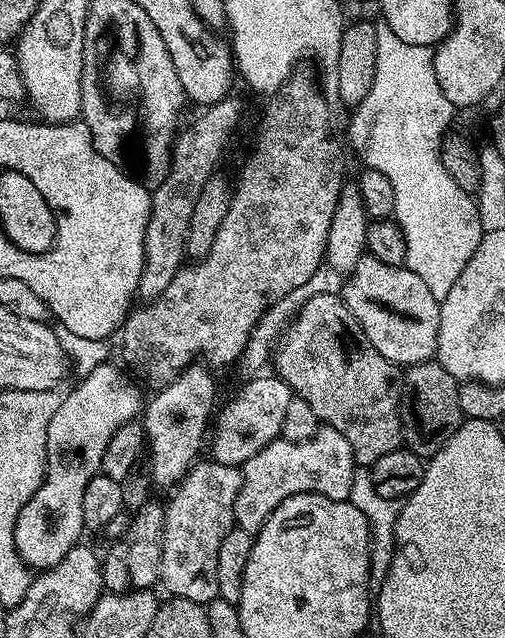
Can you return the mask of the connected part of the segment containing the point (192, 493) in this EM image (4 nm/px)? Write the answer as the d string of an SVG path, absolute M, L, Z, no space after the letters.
M212 459L198 460L193 468L181 478L179 484L172 490L173 498L167 501L165 505L165 530L163 531L163 563L161 564L160 584L165 584L166 594L178 597L179 599L191 599L191 603L199 603L208 606L210 601L218 600L217 592L219 591L219 574L215 572L215 566L219 564L219 546L222 545L223 539L235 527L233 519L233 504L235 503L235 495L239 495L239 487L241 486L241 470L236 465L228 465L227 463L219 463Z

